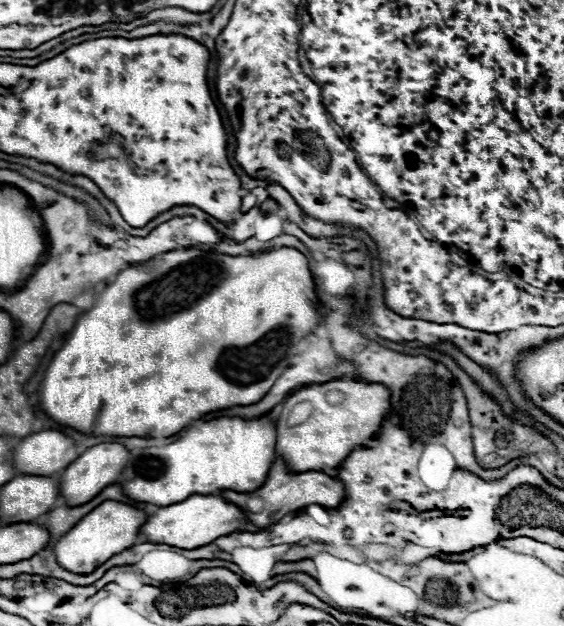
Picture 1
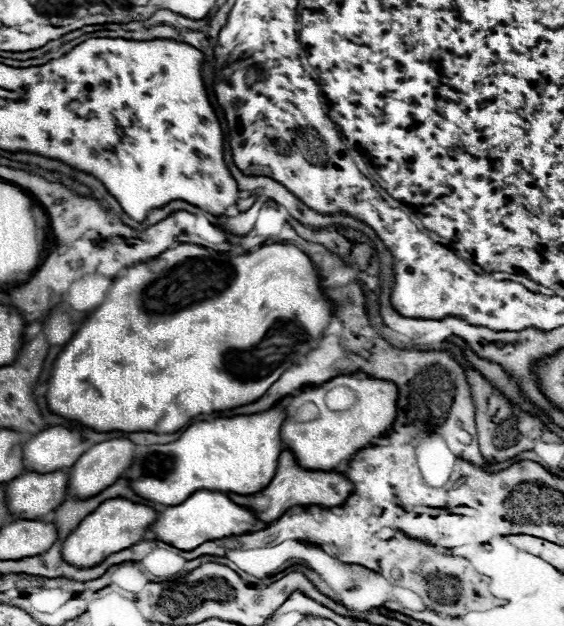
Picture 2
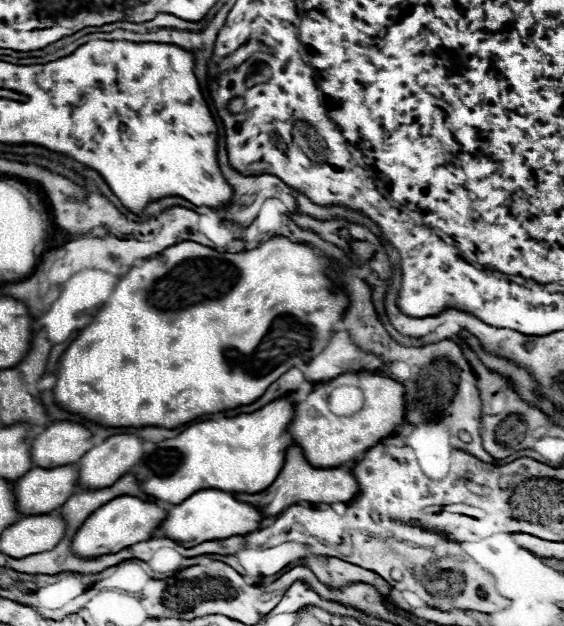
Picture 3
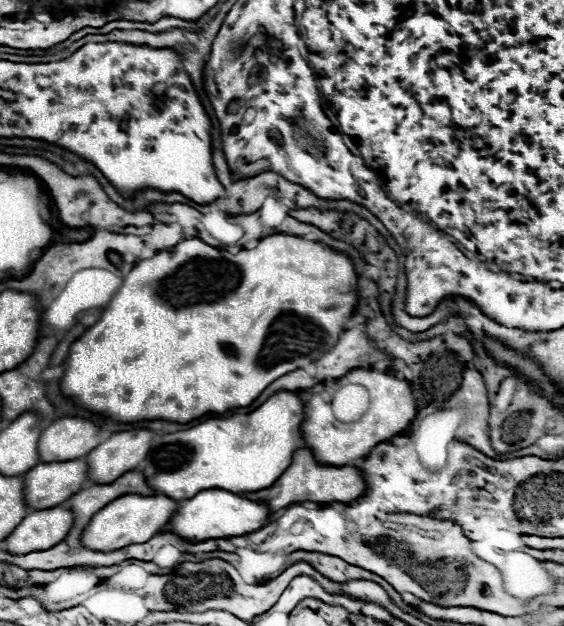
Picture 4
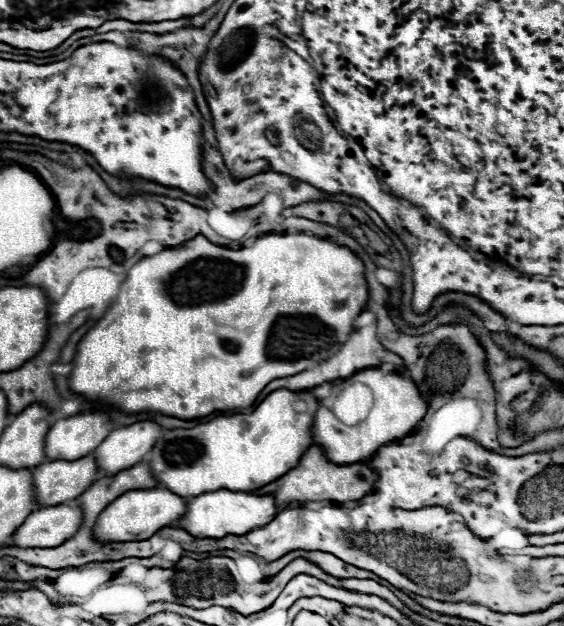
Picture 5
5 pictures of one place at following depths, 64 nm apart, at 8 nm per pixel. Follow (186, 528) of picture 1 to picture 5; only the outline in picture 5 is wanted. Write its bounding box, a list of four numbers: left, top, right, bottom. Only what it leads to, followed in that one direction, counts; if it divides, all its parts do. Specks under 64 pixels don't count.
[176,490,278,536]

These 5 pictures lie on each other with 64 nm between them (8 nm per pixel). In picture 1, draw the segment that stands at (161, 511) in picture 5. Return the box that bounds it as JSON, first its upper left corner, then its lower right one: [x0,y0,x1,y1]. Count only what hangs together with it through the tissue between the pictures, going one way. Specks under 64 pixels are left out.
[54,500,148,572]

